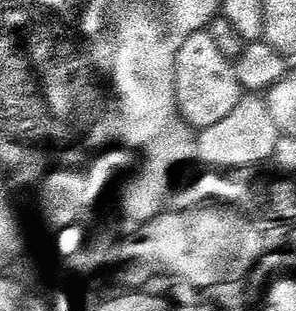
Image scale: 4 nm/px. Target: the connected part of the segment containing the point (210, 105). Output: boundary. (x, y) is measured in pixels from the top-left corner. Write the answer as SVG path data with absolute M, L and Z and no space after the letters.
M196 31L184 39L184 45L176 55L174 82L180 115L195 131L213 127L220 123L220 119L232 115L232 107L236 107L244 95L243 89L238 86L232 61L220 53L207 31Z

